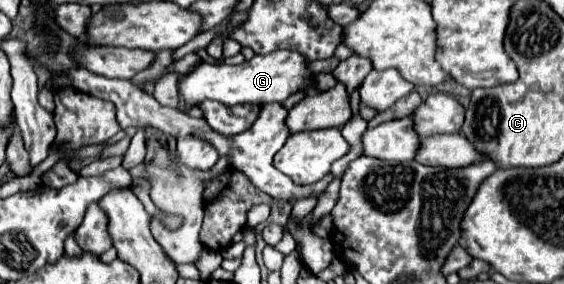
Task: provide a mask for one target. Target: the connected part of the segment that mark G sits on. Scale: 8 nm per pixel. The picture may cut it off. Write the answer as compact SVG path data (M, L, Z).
M273 51L271 55L255 55L251 61L245 61L241 65L209 65L201 63L195 71L191 71L179 85L179 99L181 99L181 111L187 111L189 107L201 103L203 99L215 99L223 105L237 105L237 103L283 103L293 93L307 93L315 91L317 81L309 69L307 59L299 55L297 51Z

